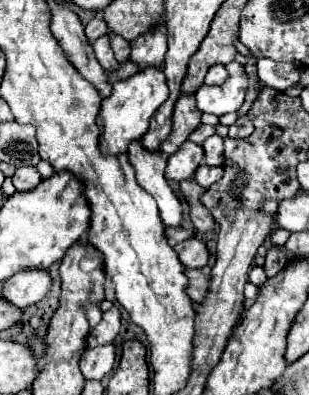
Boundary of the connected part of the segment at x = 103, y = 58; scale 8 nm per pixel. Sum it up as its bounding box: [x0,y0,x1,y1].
[92,35,120,71]

